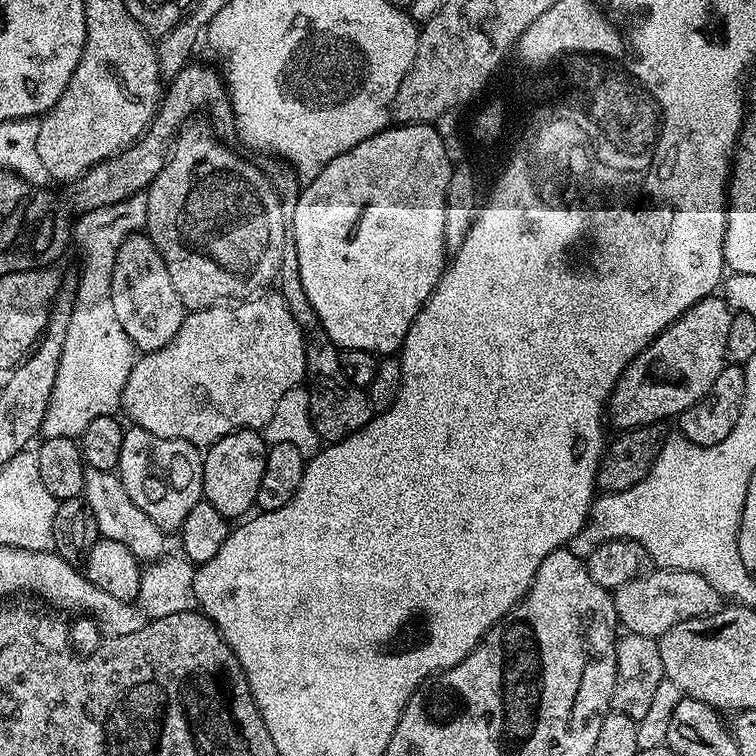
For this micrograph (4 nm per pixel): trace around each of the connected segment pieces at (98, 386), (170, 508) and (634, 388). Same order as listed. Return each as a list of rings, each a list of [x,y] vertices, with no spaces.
[[[144,194],[131,196],[110,206],[79,213],[75,218],[74,244],[80,247],[80,281],[70,314],[70,330],[66,330],[57,377],[45,411],[42,432],[47,438],[79,438],[94,418],[113,415],[121,407],[126,378],[130,378],[130,370],[138,359],[137,348],[118,323],[110,286],[118,246],[148,223],[148,197]]]
[[[135,426],[129,427],[122,438],[118,475],[126,488],[126,493],[134,500],[134,505],[138,506],[151,521],[156,522],[165,534],[175,533],[182,526],[186,514],[194,510],[194,506],[204,494],[204,461],[201,449],[185,440],[158,438],[158,434],[150,434]]]
[[[713,294],[699,300],[690,310],[686,310],[674,321],[661,336],[652,339],[638,355],[630,361],[627,370],[621,374],[620,381],[608,397],[606,416],[616,430],[629,430],[646,427],[649,424],[668,422],[672,416],[679,417],[681,412],[694,406],[714,386],[714,378],[726,367],[727,335],[729,333],[733,309],[728,307],[723,295]]]

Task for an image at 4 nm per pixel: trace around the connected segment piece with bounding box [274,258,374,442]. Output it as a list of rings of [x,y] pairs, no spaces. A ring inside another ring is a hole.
[[[294,258],[289,259],[282,270],[276,273],[274,284],[286,306],[290,306],[290,314],[294,314],[298,326],[304,331],[306,387],[314,430],[324,442],[345,440],[372,421],[374,413],[365,389],[355,388],[346,378],[340,365],[341,349],[328,337],[322,322],[318,322],[318,314],[314,314],[314,306],[310,306],[306,290],[302,290],[302,274],[298,274],[298,262]]]

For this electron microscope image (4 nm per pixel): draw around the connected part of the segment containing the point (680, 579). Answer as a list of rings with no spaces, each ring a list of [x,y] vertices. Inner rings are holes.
[[[656,568],[651,572],[635,576],[630,582],[626,582],[612,592],[612,601],[616,607],[617,621],[627,631],[653,638],[664,636],[666,630],[678,626],[678,622],[707,616],[722,604],[718,590],[714,590],[714,586],[706,582],[706,578],[693,572],[666,568]]]

